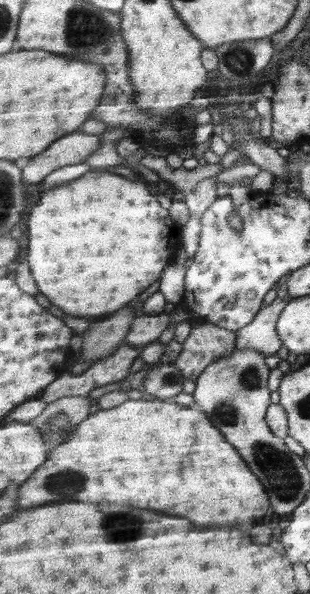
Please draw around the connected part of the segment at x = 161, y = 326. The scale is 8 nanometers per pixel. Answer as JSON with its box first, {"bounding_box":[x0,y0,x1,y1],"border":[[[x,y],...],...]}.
{"bounding_box":[125,313,172,347],"border":[[[142,313],[133,324],[130,335],[125,338],[125,342],[135,347],[145,347],[148,344],[156,343],[164,332],[172,326],[172,315],[159,314],[148,315]]]}

